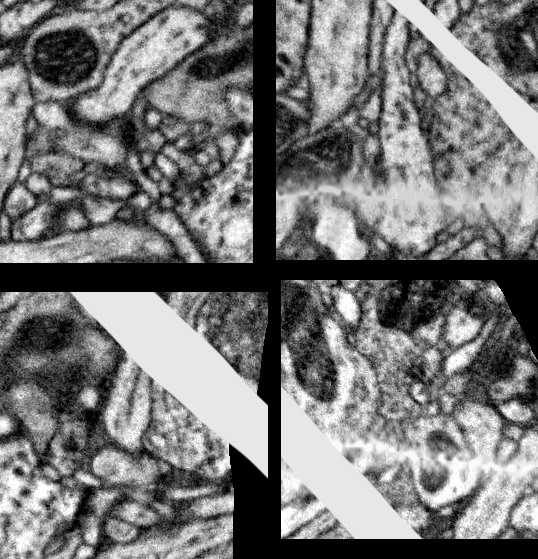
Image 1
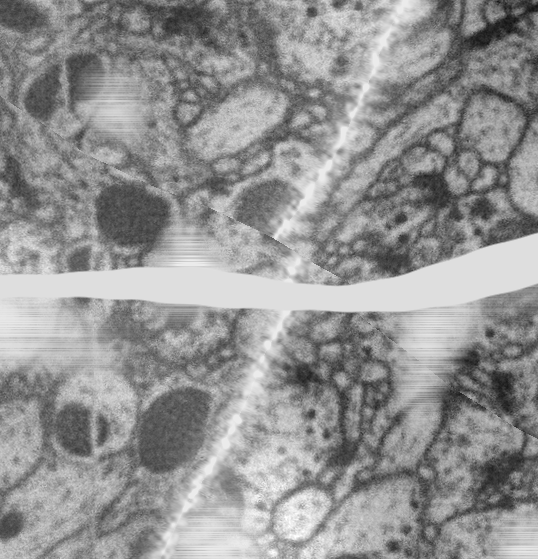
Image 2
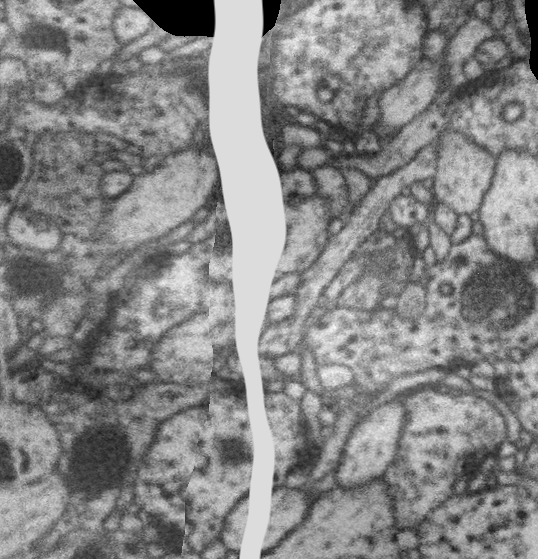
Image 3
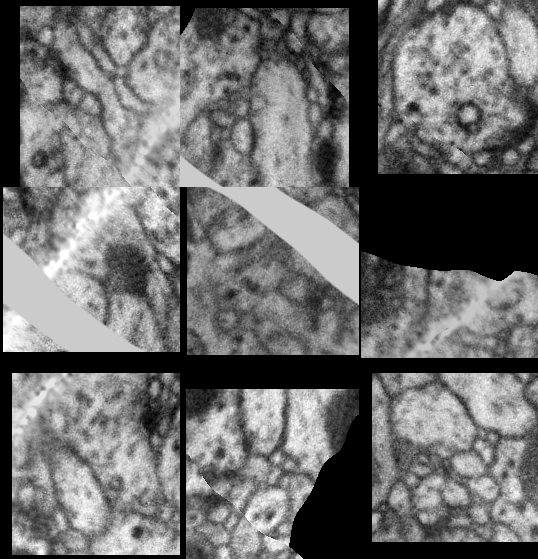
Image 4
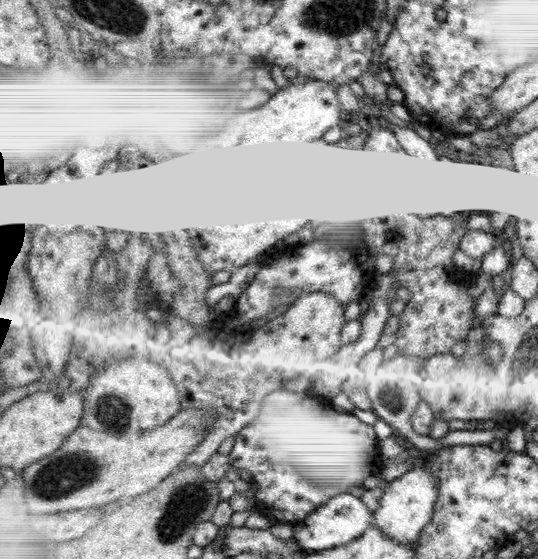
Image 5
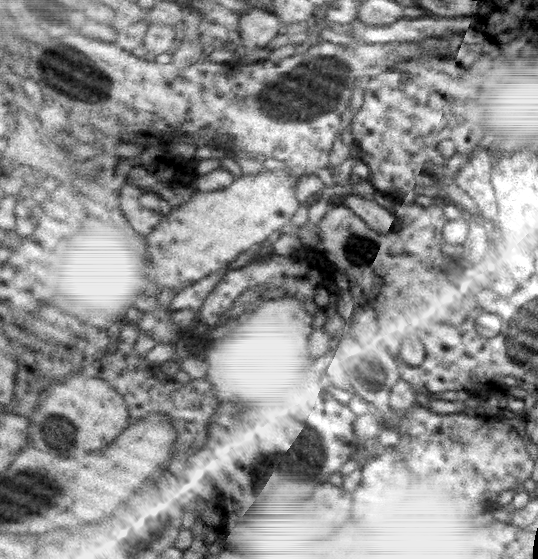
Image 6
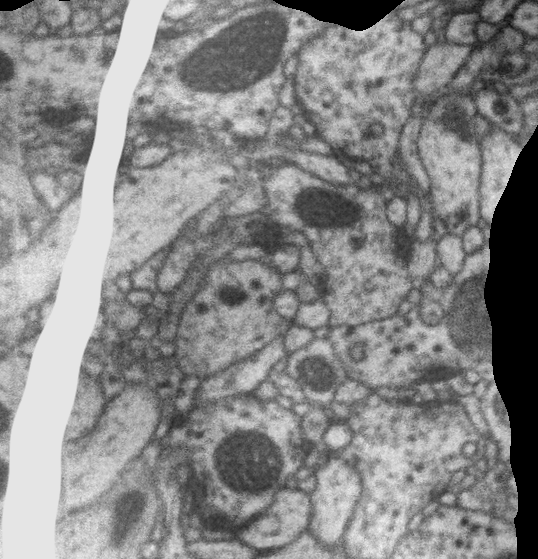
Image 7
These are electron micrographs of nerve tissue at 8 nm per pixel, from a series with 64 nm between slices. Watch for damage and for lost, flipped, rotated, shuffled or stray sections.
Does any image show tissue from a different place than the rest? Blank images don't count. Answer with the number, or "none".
1

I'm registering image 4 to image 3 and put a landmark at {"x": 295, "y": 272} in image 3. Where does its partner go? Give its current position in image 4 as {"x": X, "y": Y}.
{"x": 66, "y": 80}

